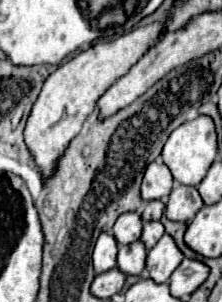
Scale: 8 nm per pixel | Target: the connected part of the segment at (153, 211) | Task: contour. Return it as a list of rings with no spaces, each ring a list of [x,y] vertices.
[[[151,200],[151,202],[147,204],[147,208],[143,210],[141,218],[143,218],[143,220],[159,220],[159,218],[163,216],[163,212],[165,212],[165,204],[163,204],[161,200]]]

